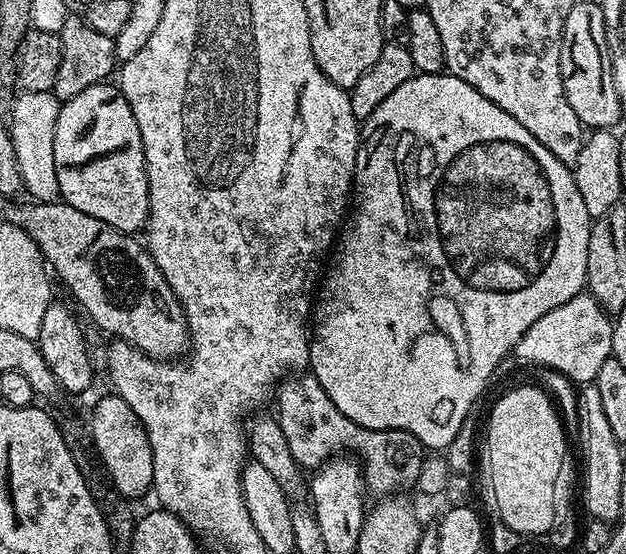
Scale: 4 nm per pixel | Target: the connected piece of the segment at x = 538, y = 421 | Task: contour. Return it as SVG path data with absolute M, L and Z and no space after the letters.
M514 387L495 401L490 420L486 423L486 467L490 470L490 491L494 494L494 507L502 518L501 526L508 528L515 536L545 536L552 529L552 493L556 489L556 477L560 477L560 465L568 459L566 438L568 432L562 426L558 408L541 387Z

